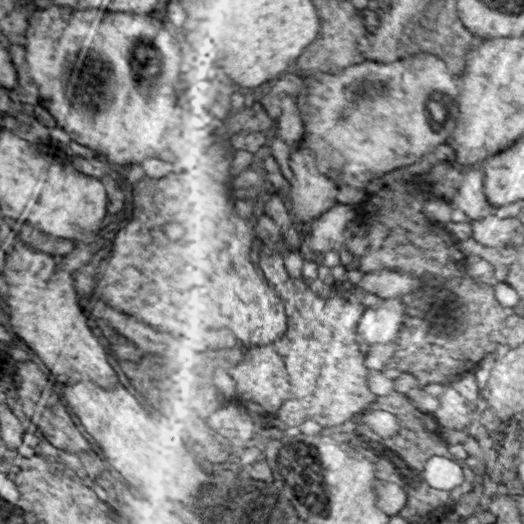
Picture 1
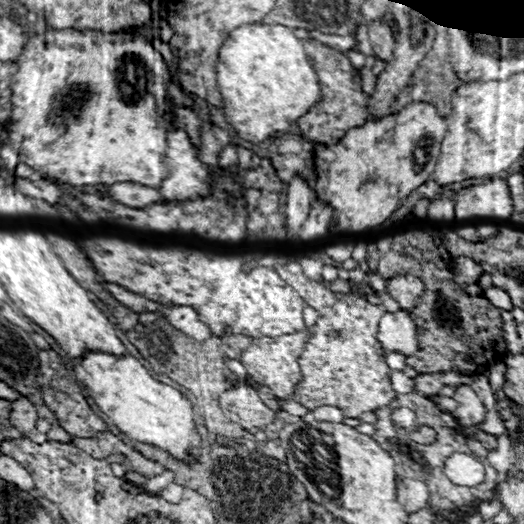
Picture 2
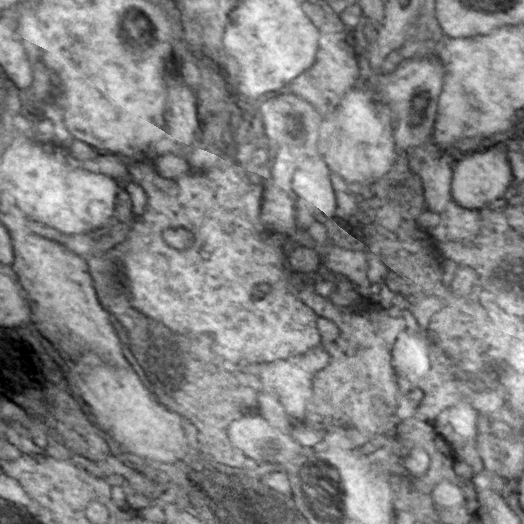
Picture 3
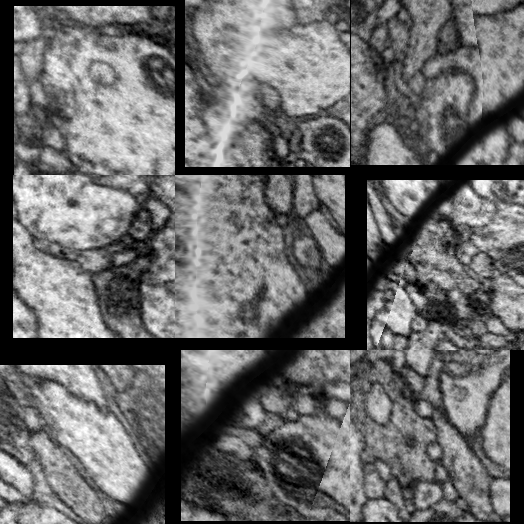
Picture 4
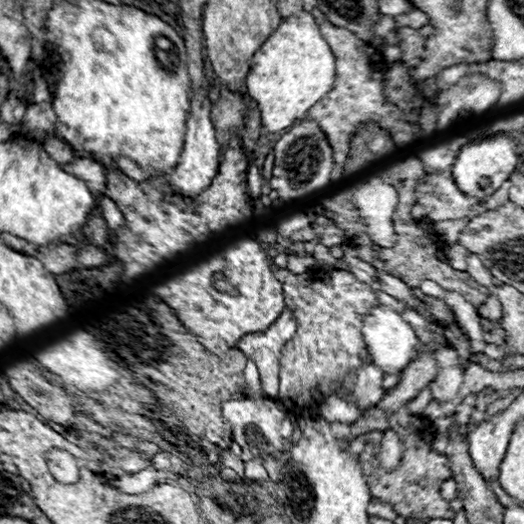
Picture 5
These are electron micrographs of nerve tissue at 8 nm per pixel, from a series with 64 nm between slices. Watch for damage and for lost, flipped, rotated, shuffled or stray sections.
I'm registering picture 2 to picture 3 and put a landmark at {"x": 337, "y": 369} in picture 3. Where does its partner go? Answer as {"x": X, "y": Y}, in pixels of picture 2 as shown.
{"x": 320, "y": 349}

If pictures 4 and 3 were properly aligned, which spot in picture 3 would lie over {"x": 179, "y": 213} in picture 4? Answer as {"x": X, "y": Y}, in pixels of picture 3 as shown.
{"x": 167, "y": 195}

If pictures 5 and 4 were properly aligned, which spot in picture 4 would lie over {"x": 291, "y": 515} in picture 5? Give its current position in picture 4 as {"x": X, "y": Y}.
{"x": 289, "y": 493}

